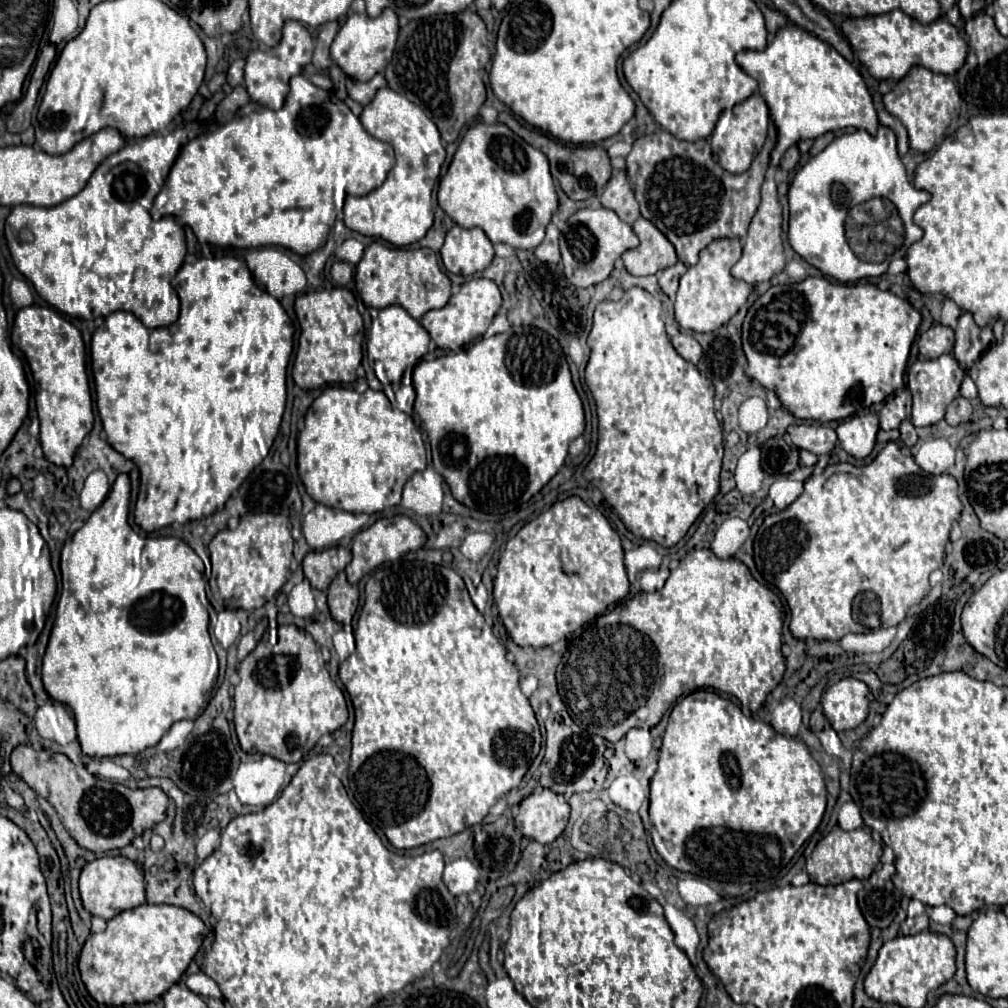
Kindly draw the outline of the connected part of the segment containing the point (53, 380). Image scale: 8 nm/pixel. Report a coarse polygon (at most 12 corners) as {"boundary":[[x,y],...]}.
{"boundary":[[17,312],[10,338],[35,380],[39,440],[69,468],[93,428],[81,332]]}

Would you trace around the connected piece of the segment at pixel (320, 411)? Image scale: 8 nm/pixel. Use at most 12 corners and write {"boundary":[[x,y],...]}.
{"boundary":[[328,385],[297,466],[315,502],[373,514],[427,466],[381,390]]}

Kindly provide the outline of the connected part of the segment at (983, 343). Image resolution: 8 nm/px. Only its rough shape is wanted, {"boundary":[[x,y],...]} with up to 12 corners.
{"boundary":[[969,312],[955,328],[953,354],[963,368],[993,344]]}

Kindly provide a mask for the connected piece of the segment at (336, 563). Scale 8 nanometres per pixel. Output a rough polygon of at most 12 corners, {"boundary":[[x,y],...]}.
{"boundary":[[343,546],[309,552],[303,572],[313,588],[327,590],[351,554]]}

